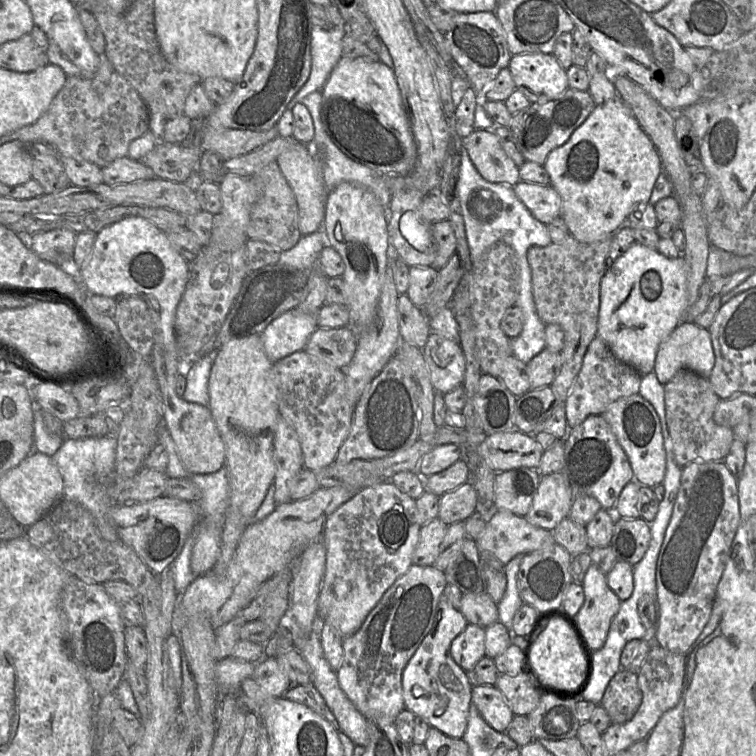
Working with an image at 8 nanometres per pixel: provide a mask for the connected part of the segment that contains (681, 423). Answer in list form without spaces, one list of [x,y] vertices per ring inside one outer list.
[[[681,370],[664,385],[666,422],[676,463],[682,468],[695,461],[723,461],[736,439],[732,429],[717,424],[714,413],[721,401],[708,378]]]

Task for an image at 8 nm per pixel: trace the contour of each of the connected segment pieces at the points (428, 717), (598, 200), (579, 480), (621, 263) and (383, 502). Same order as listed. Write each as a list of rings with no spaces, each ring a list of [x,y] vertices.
[[[443,595],[435,626],[409,660],[402,674],[406,710],[426,721],[430,727],[453,738],[462,738],[466,731],[473,685],[468,673],[453,660],[450,646],[468,624],[460,610],[455,609]]]
[[[619,98],[596,105],[569,140],[549,153],[543,167],[549,174],[549,184],[561,197],[560,216],[567,225],[569,235],[588,244],[611,237],[626,224],[629,213],[637,205],[650,203],[653,187],[662,173],[662,164],[650,137]]]
[[[602,415],[589,416],[579,426],[570,429],[565,438],[565,466],[564,474],[568,479],[573,500],[579,496],[590,496],[601,504],[602,508],[613,511],[623,488],[633,481],[633,471],[629,460],[618,444],[609,424]]]
[[[636,242],[611,262],[601,279],[598,336],[618,360],[641,375],[650,374],[660,344],[683,322],[687,308],[684,257],[670,259]]]
[[[390,480],[359,490],[330,514],[320,536],[327,554],[318,600],[318,616],[332,624],[344,638],[359,631],[385,592],[414,564],[413,555],[421,527],[416,499],[399,490]]]

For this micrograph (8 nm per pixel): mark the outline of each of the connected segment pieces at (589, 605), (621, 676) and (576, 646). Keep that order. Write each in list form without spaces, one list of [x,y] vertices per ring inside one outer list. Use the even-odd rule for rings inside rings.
[[[594,564],[588,568],[581,585],[585,599],[575,617],[588,645],[597,651],[604,646],[622,601],[609,588],[606,574]]]
[[[621,669],[610,680],[599,705],[607,711],[612,723],[622,724],[633,718],[642,697],[637,673]]]
[[[552,619],[530,651],[530,661],[541,680],[550,686],[578,690],[586,680],[588,661],[575,630],[562,619]]]

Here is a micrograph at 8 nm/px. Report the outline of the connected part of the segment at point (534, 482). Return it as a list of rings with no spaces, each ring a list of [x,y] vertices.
[[[527,467],[497,472],[494,493],[498,509],[524,517],[532,506],[541,476],[537,468]]]

